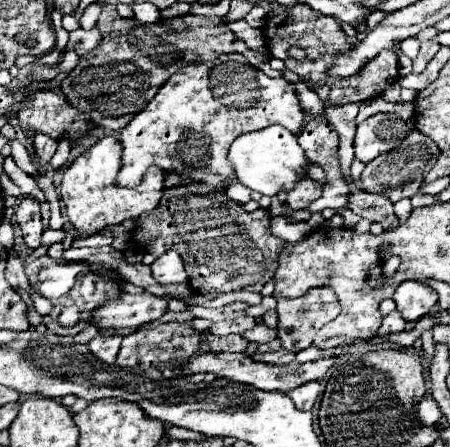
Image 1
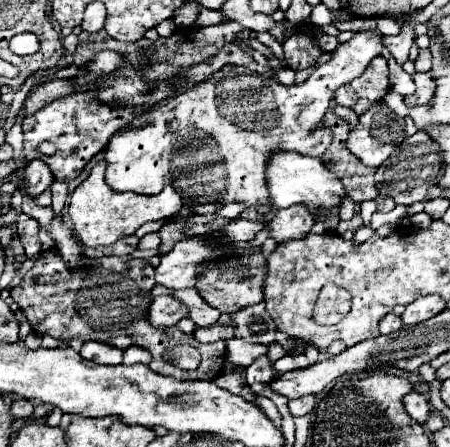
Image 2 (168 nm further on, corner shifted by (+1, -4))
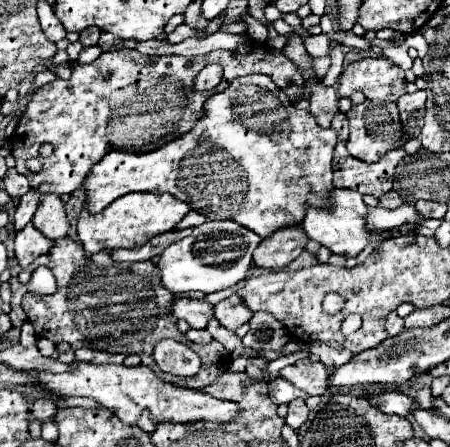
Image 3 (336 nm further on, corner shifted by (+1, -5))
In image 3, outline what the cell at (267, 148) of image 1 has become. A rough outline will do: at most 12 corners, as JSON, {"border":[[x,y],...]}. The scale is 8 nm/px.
{"border":[[334,189],[332,211],[308,207],[302,229],[332,255],[356,257],[370,239],[368,207]]}

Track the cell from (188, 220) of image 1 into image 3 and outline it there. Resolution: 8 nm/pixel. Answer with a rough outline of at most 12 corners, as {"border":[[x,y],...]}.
{"border":[[238,295],[214,305],[222,327],[236,331],[250,321],[252,311]]}

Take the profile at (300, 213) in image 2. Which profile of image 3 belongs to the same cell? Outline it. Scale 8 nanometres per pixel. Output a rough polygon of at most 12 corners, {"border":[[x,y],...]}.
{"border":[[296,225],[256,247],[254,265],[282,271],[304,251],[308,235]]}

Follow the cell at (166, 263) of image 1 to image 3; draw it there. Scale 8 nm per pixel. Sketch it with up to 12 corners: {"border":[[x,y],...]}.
{"border":[[208,221],[162,251],[162,285],[214,293],[246,277],[256,233]]}

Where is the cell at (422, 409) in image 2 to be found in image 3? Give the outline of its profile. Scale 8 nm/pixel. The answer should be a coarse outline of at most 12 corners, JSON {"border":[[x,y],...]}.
{"border":[[398,391],[370,395],[368,401],[388,415],[412,413],[414,399]]}

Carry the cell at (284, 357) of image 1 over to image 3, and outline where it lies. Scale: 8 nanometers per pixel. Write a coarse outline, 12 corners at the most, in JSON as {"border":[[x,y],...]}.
{"border":[[296,361],[280,371],[309,396],[329,392],[329,375],[320,362]]}

